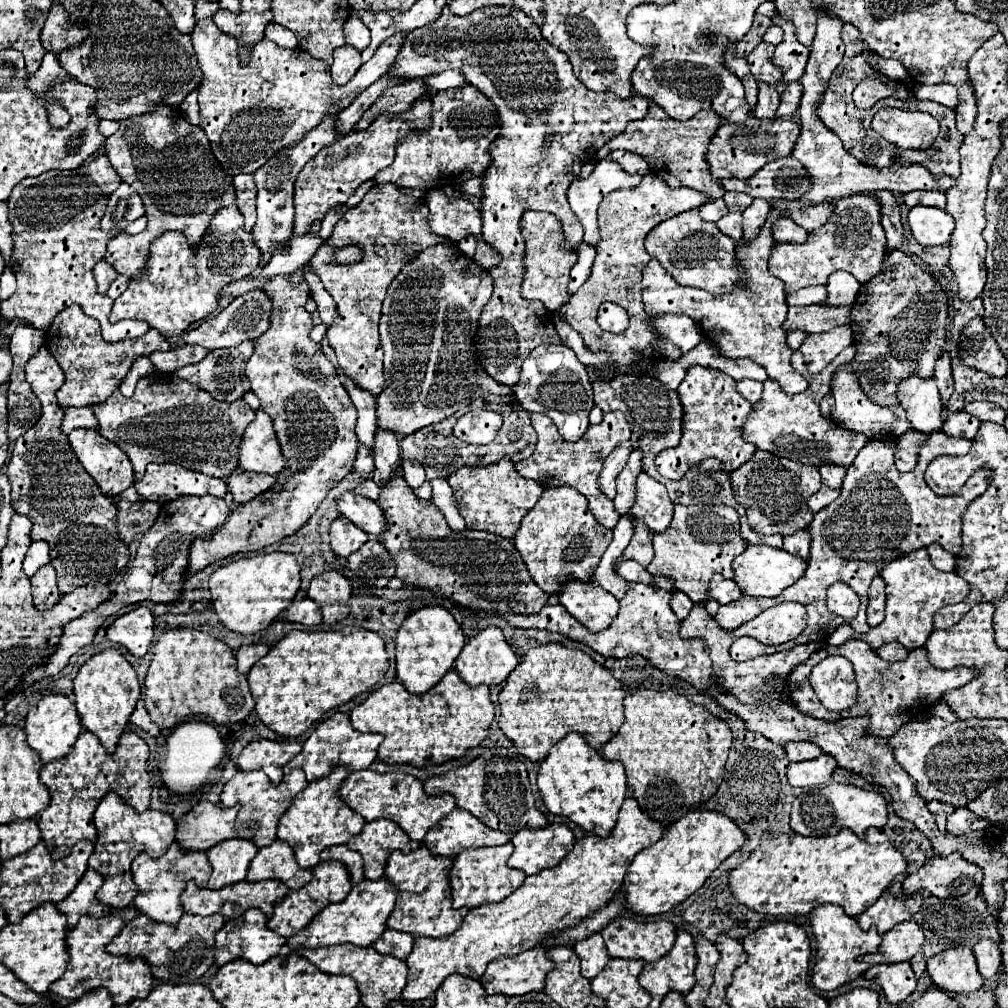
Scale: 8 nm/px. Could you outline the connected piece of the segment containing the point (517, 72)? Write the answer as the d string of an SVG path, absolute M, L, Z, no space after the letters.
M445 6L439 20L425 24L423 28L417 28L415 32L409 32L405 36L401 54L397 56L389 72L403 80L413 80L425 78L429 74L441 74L443 70L461 72L467 84L479 88L479 92L483 92L495 104L501 120L499 136L489 148L491 164L481 176L483 196L479 200L483 222L481 238L501 256L501 262L495 268L489 268L489 274L493 276L493 296L481 312L475 348L483 370L493 376L493 380L513 386L519 380L519 368L523 360L535 346L543 342L561 342L553 326L553 316L547 312L547 308L543 308L543 302L527 300L519 292L523 280L525 248L523 236L519 232L519 220L527 210L547 208L547 212L557 216L563 228L565 242L571 250L575 250L575 246L583 242L583 228L567 204L567 188L571 180L579 178L583 164L591 162L595 158L595 152L607 140L621 134L631 120L643 118L647 114L647 98L631 94L631 98L619 100L619 96L615 96L613 92L591 92L589 88L585 88L575 78L567 56L553 44L547 44L547 40L543 40L541 28L535 26L535 22L517 8L479 8L467 16L453 16Z

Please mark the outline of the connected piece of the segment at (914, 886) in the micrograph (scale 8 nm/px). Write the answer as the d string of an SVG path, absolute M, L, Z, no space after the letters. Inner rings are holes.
M959 852L949 856L933 856L913 876L903 882L905 894L915 894L921 888L937 898L973 900L981 892L983 870L961 858Z

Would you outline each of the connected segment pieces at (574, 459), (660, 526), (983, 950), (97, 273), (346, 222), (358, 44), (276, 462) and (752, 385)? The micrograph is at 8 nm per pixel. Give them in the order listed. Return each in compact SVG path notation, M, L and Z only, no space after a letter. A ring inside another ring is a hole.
M607 412L605 418L599 422L599 424L593 424L587 428L587 432L581 436L581 440L577 442L565 442L553 420L543 416L543 414L533 413L531 414L531 424L539 436L539 442L537 442L537 448L535 452L521 460L519 464L515 464L517 472L523 476L523 478L533 478L537 482L541 482L543 486L561 486L561 484L567 484L567 486L573 486L575 490L579 490L583 496L587 496L589 500L589 508L593 512L593 516L607 528L615 528L617 522L619 522L619 514L615 512L615 506L609 498L605 498L599 490L599 484L597 484L597 476L603 468L603 462L605 458L613 452L613 448L621 442L627 442L629 436L631 436L631 430L629 430L629 424L623 416L623 412Z
M645 472L637 476L635 486L635 504L627 516L643 520L653 534L665 532L673 520L673 502L669 500L665 486Z
M981 940L973 946L973 954L979 966L979 972L985 980L993 978L1001 968L1001 950L999 944L993 940Z
M101 260L101 262L97 262L95 268L93 268L93 276L95 276L95 280L97 280L97 290L99 290L99 294L105 294L107 288L109 288L109 284L115 280L117 272L111 270L111 264L105 264L105 260Z
M375 184L359 206L349 208L347 214L335 224L327 244L319 246L311 258L311 270L321 278L325 290L333 296L339 308L339 318L327 330L327 340L337 354L339 366L347 378L355 380L359 388L377 396L383 390L383 350L379 344L379 316L385 292L399 270L411 260L415 252L421 252L441 242L431 234L427 226L427 206L421 198L403 194L397 184ZM357 244L363 250L363 258L355 268L343 268L333 262L333 248Z
M351 12L349 20L345 22L345 38L347 38L347 44L357 48L359 52L369 46L369 28L359 20L355 12Z
M255 410L255 420L245 428L243 444L239 448L239 468L277 474L283 466L285 460L281 456L271 418L263 410Z
M741 380L741 382L737 382L737 390L739 390L739 394L743 394L745 400L749 400L751 404L757 404L763 384L755 382L755 380Z

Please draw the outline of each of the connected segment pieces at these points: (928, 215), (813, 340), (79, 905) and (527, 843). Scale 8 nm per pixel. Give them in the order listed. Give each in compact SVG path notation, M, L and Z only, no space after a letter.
M915 206L909 210L909 228L923 246L945 244L951 238L953 226L953 218L941 208Z
M837 326L835 330L829 330L823 334L809 334L799 350L805 358L807 370L811 374L819 374L851 342L853 342L851 328Z
M87 870L79 880L79 884L75 886L75 890L57 904L57 908L69 918L69 928L75 928L83 914L107 916L111 912L111 908L101 904L97 898L99 884L103 884L103 878L99 876L99 872Z
M549 824L545 828L539 828L539 830L529 830L529 828L523 828L519 832L515 832L513 836L513 854L511 858L507 860L507 864L511 868L519 868L523 870L527 876L531 874L539 874L543 868L553 868L561 862L561 858L573 848L575 844L575 834L565 826L565 824Z

